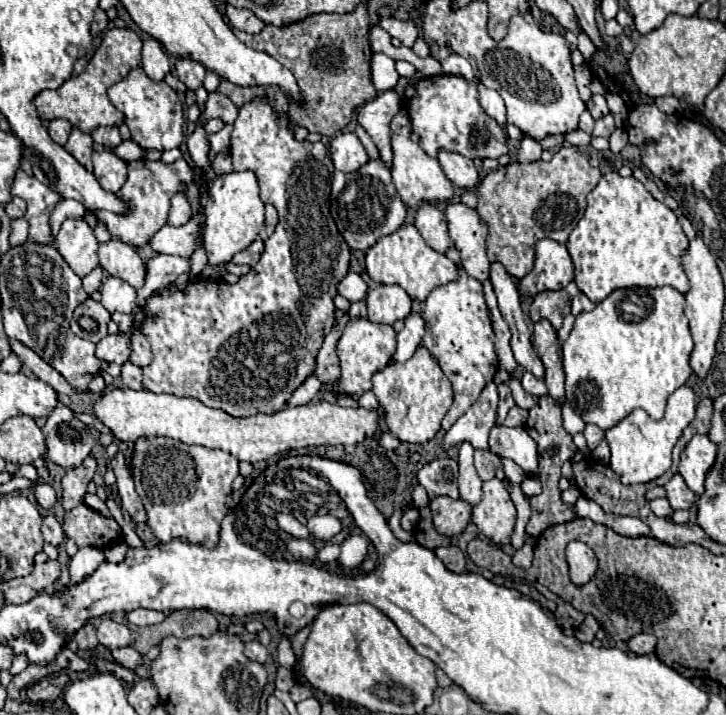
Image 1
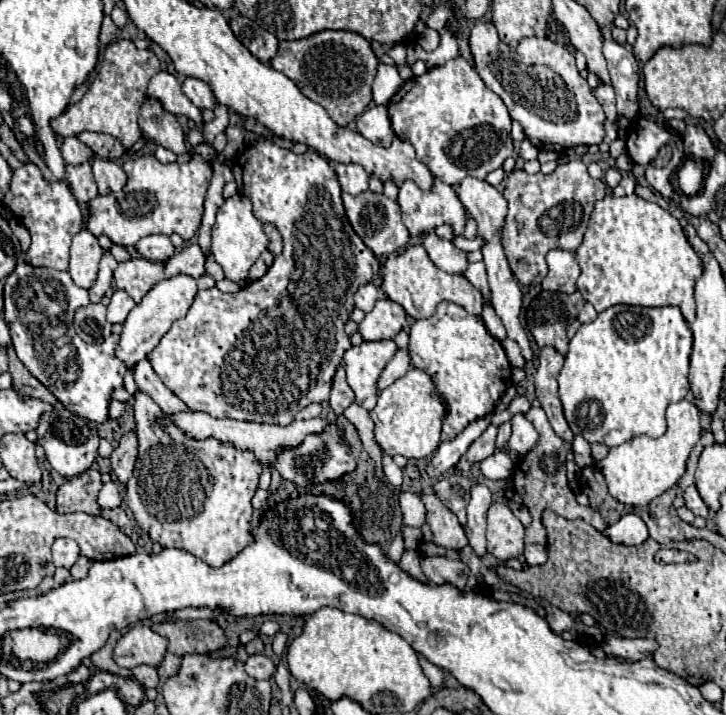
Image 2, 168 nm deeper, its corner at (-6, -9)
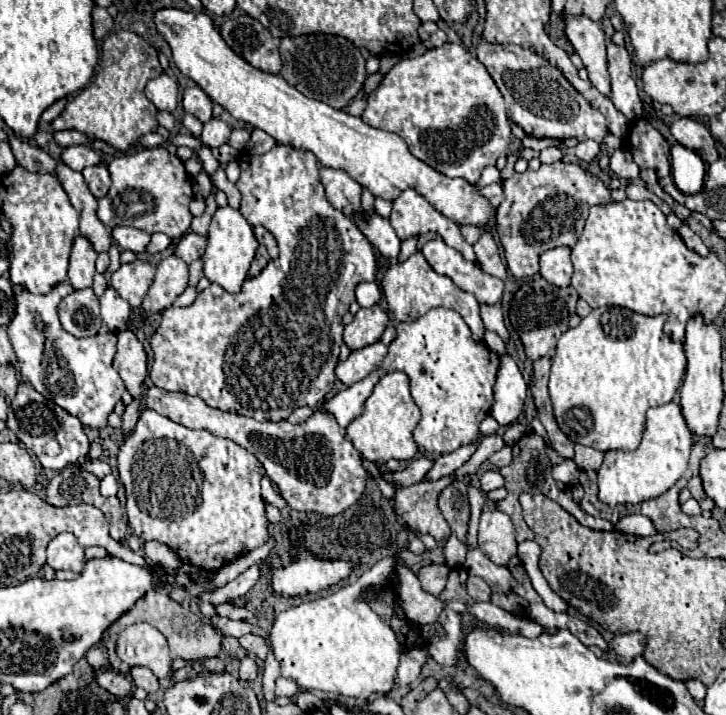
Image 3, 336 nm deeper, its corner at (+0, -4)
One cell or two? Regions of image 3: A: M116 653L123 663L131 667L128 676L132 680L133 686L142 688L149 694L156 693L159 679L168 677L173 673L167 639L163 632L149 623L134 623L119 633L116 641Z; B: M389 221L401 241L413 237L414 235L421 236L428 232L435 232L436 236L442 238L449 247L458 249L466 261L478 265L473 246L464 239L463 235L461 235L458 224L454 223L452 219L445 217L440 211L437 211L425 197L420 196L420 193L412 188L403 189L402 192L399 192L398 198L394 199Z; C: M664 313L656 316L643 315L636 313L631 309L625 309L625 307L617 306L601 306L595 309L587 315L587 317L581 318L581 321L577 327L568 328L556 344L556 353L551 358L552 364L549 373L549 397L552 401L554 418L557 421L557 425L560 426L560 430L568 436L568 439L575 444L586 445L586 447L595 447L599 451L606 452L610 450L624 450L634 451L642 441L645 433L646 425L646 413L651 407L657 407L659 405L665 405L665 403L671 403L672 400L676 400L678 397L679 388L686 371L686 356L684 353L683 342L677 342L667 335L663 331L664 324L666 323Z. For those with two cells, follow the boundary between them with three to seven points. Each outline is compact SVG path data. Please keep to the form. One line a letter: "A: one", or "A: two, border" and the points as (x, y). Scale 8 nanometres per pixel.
A: two, border (131, 668), (134, 665), (147, 666), (158, 679)
B: one
C: one

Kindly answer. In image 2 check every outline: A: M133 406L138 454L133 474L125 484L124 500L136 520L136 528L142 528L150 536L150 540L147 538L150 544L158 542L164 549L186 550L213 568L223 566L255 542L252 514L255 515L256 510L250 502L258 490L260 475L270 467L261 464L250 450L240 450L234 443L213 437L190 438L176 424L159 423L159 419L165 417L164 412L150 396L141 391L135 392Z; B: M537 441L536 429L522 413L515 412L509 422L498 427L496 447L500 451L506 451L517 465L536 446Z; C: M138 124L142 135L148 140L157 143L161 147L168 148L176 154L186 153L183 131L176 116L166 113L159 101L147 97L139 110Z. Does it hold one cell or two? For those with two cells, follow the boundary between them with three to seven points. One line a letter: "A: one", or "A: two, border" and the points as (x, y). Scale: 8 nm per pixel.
A: one
B: two, border (509, 422), (510, 434), (506, 442), (506, 450)
C: one

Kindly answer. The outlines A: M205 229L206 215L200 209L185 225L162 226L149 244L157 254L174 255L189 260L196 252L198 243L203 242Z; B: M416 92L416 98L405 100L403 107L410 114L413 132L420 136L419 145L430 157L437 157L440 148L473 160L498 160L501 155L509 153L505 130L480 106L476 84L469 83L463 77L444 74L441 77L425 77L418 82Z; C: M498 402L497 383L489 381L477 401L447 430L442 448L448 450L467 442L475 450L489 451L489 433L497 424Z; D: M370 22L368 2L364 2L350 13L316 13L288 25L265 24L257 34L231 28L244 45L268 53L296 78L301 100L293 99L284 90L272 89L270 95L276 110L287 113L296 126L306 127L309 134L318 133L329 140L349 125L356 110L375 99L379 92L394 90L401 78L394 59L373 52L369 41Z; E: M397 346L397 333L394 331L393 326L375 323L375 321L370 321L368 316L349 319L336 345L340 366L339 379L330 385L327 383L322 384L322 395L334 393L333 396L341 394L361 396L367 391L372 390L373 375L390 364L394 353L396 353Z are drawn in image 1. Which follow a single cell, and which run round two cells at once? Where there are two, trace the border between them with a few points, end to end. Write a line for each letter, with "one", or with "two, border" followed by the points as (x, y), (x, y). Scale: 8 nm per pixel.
A: one
B: one
C: one
D: two, border (373, 52), (370, 59), (370, 75), (371, 82), (378, 92)
E: one

